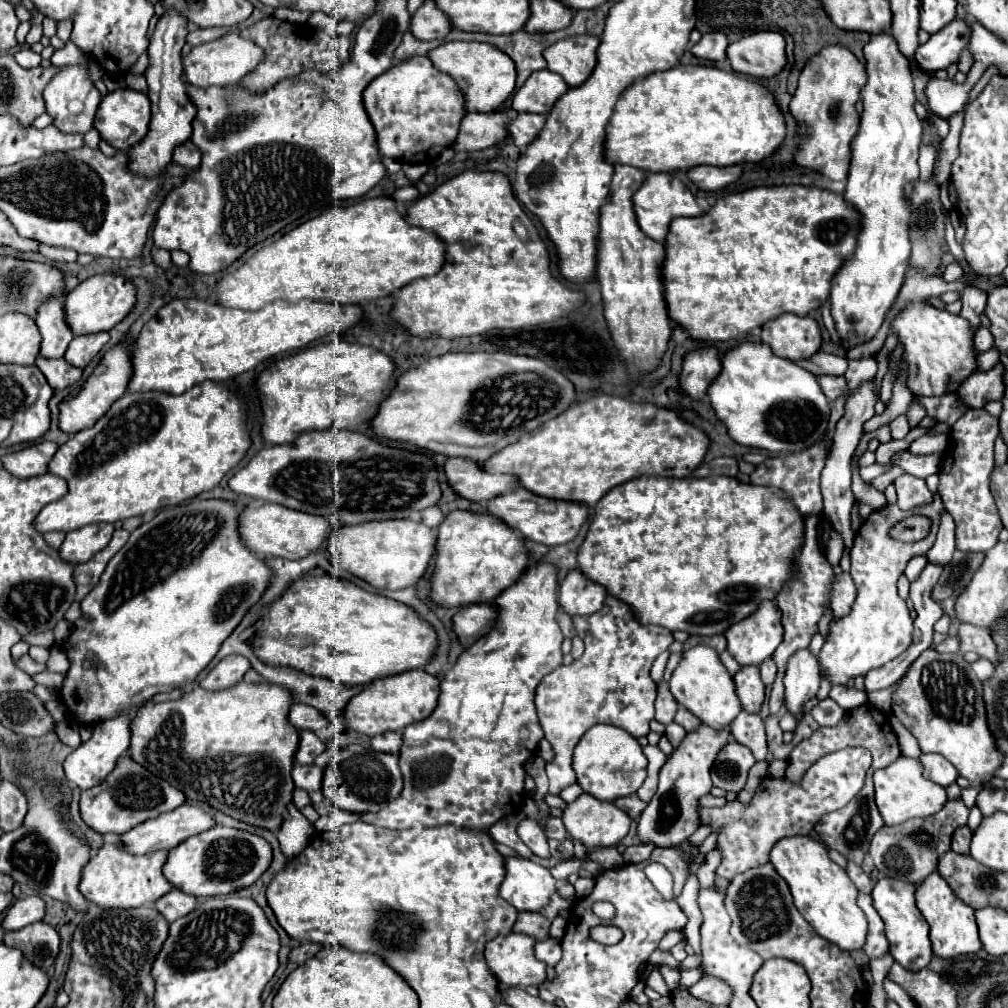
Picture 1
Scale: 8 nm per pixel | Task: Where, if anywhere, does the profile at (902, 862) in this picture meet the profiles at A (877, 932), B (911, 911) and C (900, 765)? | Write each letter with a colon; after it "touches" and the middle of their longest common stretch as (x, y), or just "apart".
A: apart
B: touches (898, 879)
C: touches (917, 817)

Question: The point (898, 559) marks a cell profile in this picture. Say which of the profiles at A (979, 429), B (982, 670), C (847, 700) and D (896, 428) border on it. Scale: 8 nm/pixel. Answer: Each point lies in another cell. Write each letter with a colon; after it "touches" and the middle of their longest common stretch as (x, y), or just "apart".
A: touches (941, 500)
B: apart
C: touches (838, 684)
D: apart

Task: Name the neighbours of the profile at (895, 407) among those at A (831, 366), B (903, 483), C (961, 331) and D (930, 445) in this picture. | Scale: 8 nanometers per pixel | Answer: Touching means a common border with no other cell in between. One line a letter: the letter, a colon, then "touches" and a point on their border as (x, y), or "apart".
A: apart
B: apart
C: touches (907, 382)
D: apart

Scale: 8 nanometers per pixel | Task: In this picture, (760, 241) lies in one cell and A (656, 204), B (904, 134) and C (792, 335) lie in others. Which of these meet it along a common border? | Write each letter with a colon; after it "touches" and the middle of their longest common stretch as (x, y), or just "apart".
A: touches (678, 217)
B: touches (856, 243)
C: touches (784, 313)

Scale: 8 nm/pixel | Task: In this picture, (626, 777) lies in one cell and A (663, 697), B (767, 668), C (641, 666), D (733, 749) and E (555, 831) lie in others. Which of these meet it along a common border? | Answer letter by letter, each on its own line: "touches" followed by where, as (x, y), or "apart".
A: apart
B: apart
C: touches (586, 731)
D: apart
E: apart

